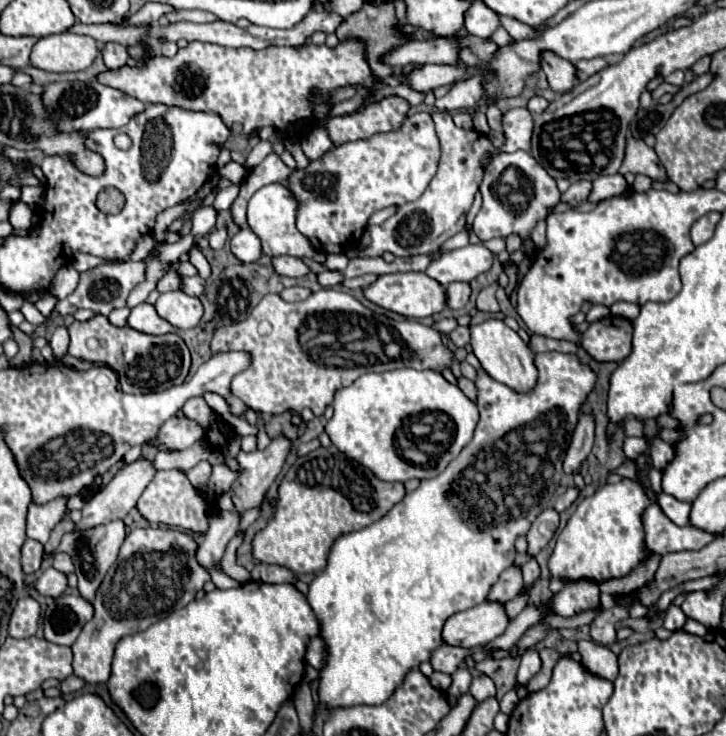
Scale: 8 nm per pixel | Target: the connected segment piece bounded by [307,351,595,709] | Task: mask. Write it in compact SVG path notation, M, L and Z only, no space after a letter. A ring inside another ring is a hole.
M549 351L549 353L537 353L535 355L535 365L537 365L537 369L539 369L539 381L537 381L537 387L531 391L531 393L515 393L513 389L509 389L507 385L503 385L503 383L499 383L499 381L493 381L487 373L483 373L481 369L479 369L479 379L475 381L475 385L477 385L477 407L479 407L479 413L481 413L481 419L479 419L479 423L477 423L477 427L475 427L475 435L473 435L473 439L471 439L471 443L467 445L467 447L463 447L463 451L459 453L459 457L455 457L449 465L447 465L447 469L443 471L443 473L439 473L437 477L433 477L433 479L423 479L421 481L421 485L413 491L413 493L407 493L405 497L403 497L403 501L399 501L383 519L379 519L379 521L375 521L375 523L371 523L369 527L365 527L365 529L359 529L359 531L353 531L353 533L347 533L347 535L341 535L335 543L333 543L333 547L331 547L331 553L329 553L329 557L327 557L327 565L325 565L325 569L323 571L319 571L321 575L317 575L311 583L309 583L309 591L307 591L307 601L309 601L309 605L311 605L311 609L313 609L313 613L317 615L317 619L319 619L319 623L321 623L321 639L325 641L325 663L323 663L323 667L319 669L319 709L335 709L335 707L353 707L353 705L379 705L379 703L385 703L391 695L393 695L393 691L395 691L395 687L399 687L399 683L403 683L403 675L407 675L407 671L411 671L411 667L419 667L421 663L425 663L425 661L429 661L431 659L431 653L437 649L437 647L441 647L441 645L445 645L443 643L443 623L451 617L451 615L455 615L455 613L459 613L459 611L465 611L465 609L469 609L469 607L475 607L477 603L483 603L485 599L487 599L487 595L489 595L489 591L491 591L491 587L497 583L497 579L499 579L499 575L501 575L501 571L503 569L507 569L509 565L513 565L513 561L515 561L515 557L517 557L517 551L515 551L515 539L519 537L519 535L525 535L527 531L529 531L529 525L533 523L533 519L539 515L539 511L541 509L545 509L547 507L547 503L551 503L553 501L553 493L555 493L555 485L553 485L553 481L557 479L557 487L559 487L559 483L561 483L561 477L563 477L563 469L561 469L561 465L563 465L563 457L565 457L565 451L567 451L567 447L569 447L569 441L571 441L571 433L573 433L573 427L575 427L575 423L577 423L577 417L579 417L579 407L581 407L581 403L585 401L585 397L587 397L587 393L593 389L593 385L595 385L595 373L589 369L589 367L585 367L585 365L581 365L579 363L579 359L577 359L577 355L569 355L569 353L557 353L557 351ZM457 477L459 477L459 497L455 497L455 485L457 485ZM463 503L467 503L467 511L471 511L471 523L475 523L475 527L479 527L479 519L483 519L483 527L479 527L479 529L475 529L471 523L469 523L469 519L467 519L467 515L465 515L465 505Z

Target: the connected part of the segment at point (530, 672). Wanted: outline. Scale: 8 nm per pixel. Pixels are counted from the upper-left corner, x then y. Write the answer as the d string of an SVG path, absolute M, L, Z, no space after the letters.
M529 649L529 651L521 657L521 667L519 667L519 673L517 673L517 681L525 685L539 669L541 669L539 653L533 651L533 649Z

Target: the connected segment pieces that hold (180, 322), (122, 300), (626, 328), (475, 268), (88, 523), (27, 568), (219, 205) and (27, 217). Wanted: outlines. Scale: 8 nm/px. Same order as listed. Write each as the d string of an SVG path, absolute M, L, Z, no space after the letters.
M183 291L161 293L155 303L155 309L163 319L167 319L177 329L195 327L203 317L201 301Z
M125 261L125 263L117 263L117 265L99 265L95 269L89 269L85 273L81 273L81 281L77 285L77 289L67 295L65 299L61 299L55 305L55 313L65 317L69 313L75 313L77 309L91 309L95 313L101 315L109 315L113 309L123 307L127 303L129 293L133 291L135 285L139 285L145 279L145 263L135 263L135 261Z
M609 315L589 325L583 333L581 347L599 363L619 363L619 359L631 355L631 327L633 323L629 319Z
M467 245L433 259L425 273L441 285L449 285L453 281L473 281L477 275L487 273L491 265L493 253L485 245Z
M139 457L137 461L133 463L125 463L117 473L115 477L111 479L109 485L101 487L99 493L95 493L93 497L89 497L89 501L85 503L83 507L83 519L81 523L77 525L77 529L91 529L95 525L101 525L101 523L109 523L109 521L115 521L115 519L123 519L137 503L137 499L141 497L141 493L147 489L147 485L151 483L151 479L155 477L157 469L153 465L151 459L145 459L145 457Z
M27 539L21 547L21 565L27 575L39 571L43 561L43 545L35 543L35 539Z
M231 185L231 187L223 189L223 191L219 191L217 197L215 197L215 201L213 201L213 207L215 207L217 211L229 209L229 205L233 203L233 199L237 197L237 191L239 191L239 185Z
M11 201L9 223L13 225L15 231L27 231L31 227L31 217L33 217L33 209L27 203Z

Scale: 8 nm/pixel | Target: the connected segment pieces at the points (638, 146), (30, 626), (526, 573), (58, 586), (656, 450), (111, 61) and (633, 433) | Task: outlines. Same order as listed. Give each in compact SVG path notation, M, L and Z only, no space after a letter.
M627 139L627 151L625 151L625 161L619 169L621 175L633 173L633 175L647 175L653 181L669 181L667 173L663 171L663 165L659 163L659 157L651 147L647 147L641 139Z
M23 597L17 601L15 611L11 613L9 621L9 635L11 637L31 637L37 631L37 621L39 621L41 609L39 603L33 597Z
M529 559L521 569L523 569L523 581L525 581L527 585L535 583L535 581L541 577L541 569L539 569L539 563L537 563L535 559Z
M49 567L47 571L43 571L43 575L33 583L33 587L47 597L59 597L63 595L63 591L67 589L67 575L57 571L55 567Z
M659 437L647 439L647 449L649 449L649 459L651 459L653 469L661 471L673 459L673 445L665 443Z
M105 43L105 47L101 49L101 55L103 55L103 61L109 69L117 69L117 67L125 65L129 59L127 47L121 43Z
M627 419L627 423L623 425L623 431L627 437L641 437L643 435L643 423L637 419Z

